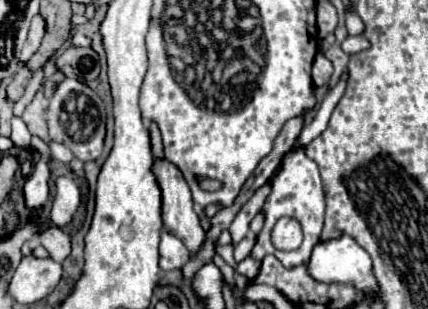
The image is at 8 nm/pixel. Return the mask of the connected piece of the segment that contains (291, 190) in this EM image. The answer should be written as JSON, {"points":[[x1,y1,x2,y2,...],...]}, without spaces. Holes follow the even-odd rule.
{"points":[[303,149,291,151,289,155,285,155,279,175,273,179,273,191,265,201,263,213,265,213,265,225,263,225,261,233,257,235,257,243,255,243,253,251,251,251,251,257,263,259,265,255,275,255,285,267,295,267,295,265,301,265,303,261,307,261,311,257,311,247,315,247,315,243,319,243,319,233,323,229,325,195,323,195,323,187,321,187,319,167,317,167,315,161,311,161,303,153],[281,217,293,217,303,227,305,239,303,239,301,247,297,247,295,251,277,251,273,247,273,243,271,243,271,229,277,223,277,219,281,219]]}

